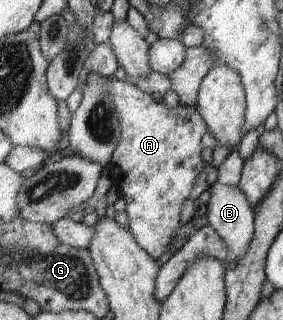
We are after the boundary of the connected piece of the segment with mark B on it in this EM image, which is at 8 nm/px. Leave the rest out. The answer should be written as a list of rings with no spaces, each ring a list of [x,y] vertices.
[[[213,183],[209,189],[211,197],[206,205],[209,226],[227,244],[226,265],[241,259],[255,233],[255,213],[245,193],[237,187]]]

